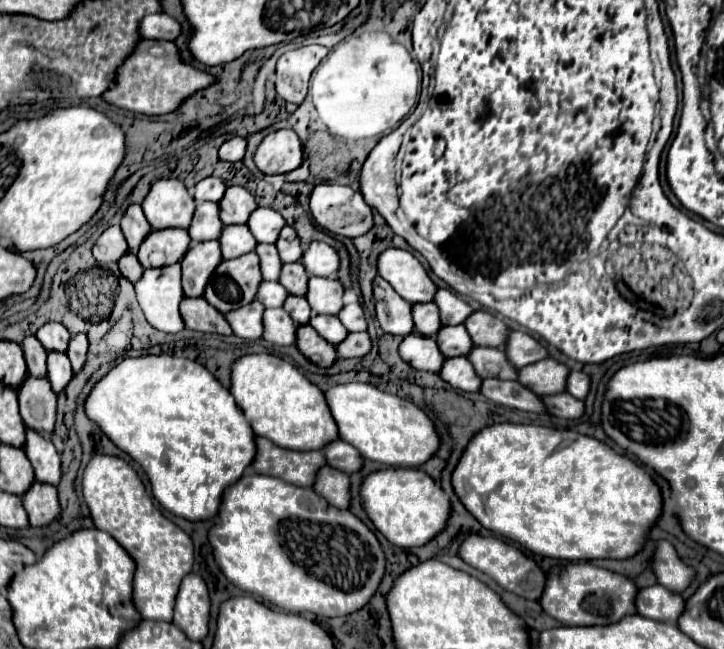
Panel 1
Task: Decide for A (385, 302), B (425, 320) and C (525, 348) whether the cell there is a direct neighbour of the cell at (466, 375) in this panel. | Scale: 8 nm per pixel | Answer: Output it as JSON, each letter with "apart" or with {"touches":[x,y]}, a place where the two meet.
{"A":"apart","B":"apart","C":"apart"}

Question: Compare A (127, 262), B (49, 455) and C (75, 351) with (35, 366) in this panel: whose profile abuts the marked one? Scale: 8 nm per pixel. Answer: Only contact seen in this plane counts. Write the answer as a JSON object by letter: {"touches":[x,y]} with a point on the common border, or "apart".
{"A":"apart","B":"apart","C":"apart"}

